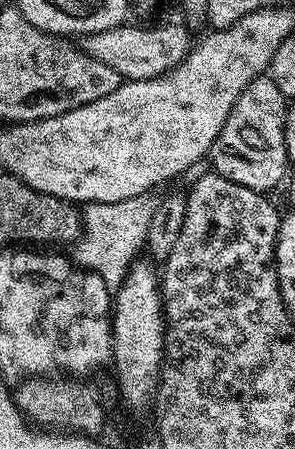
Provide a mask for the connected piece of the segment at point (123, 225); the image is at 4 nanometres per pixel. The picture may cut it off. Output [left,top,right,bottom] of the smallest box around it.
[74,194,158,290]

